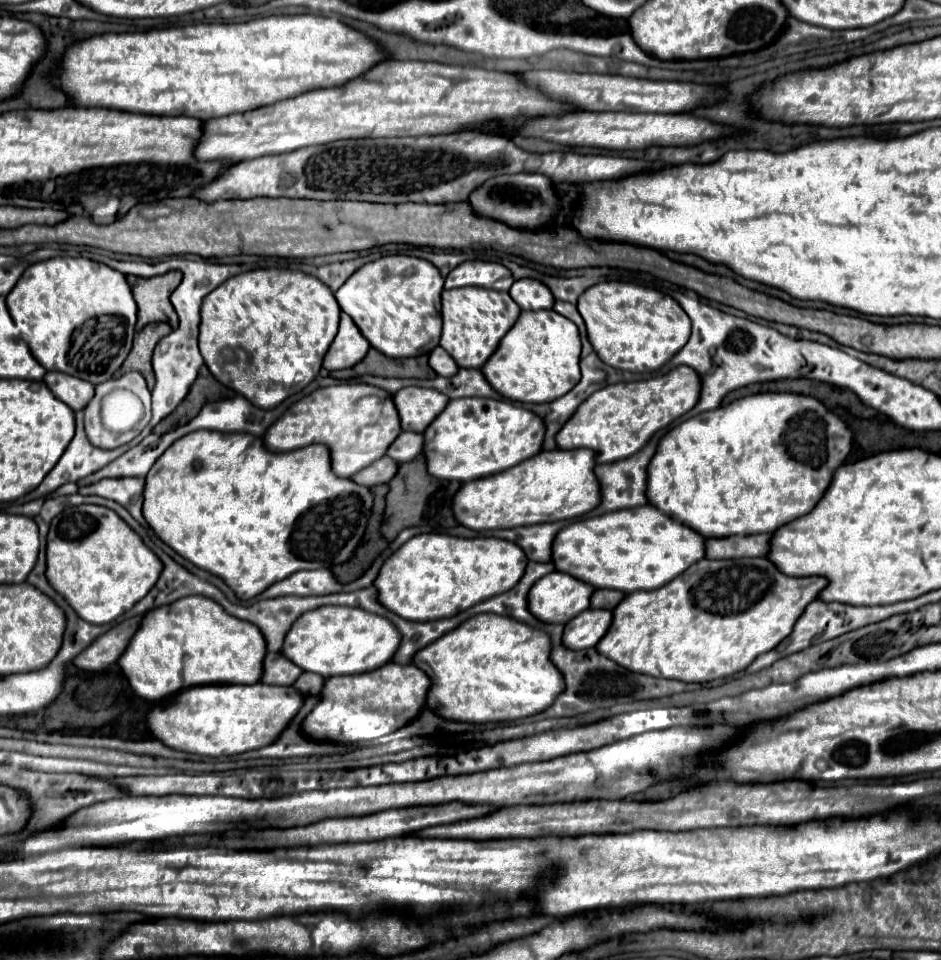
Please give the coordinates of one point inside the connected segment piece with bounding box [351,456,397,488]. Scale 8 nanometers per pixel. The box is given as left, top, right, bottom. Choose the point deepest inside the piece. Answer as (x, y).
(385, 468)

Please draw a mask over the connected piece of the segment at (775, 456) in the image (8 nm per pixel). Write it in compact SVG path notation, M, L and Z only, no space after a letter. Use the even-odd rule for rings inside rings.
M793 392L745 396L727 406L701 412L663 436L647 468L647 498L655 508L691 526L706 539L775 532L815 508L829 488L833 472L849 456L851 446L853 432L847 424L813 396Z

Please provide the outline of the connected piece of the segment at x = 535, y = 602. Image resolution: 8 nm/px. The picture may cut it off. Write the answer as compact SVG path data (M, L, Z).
M551 572L537 580L529 592L529 610L543 622L555 622L555 624L567 624L567 620L575 618L579 612L589 608L589 598L595 588L591 584L583 584L581 580L575 580L573 576L567 576L563 572Z

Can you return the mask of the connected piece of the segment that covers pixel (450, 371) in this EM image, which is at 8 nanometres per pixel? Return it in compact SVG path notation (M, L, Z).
M437 346L431 354L429 354L429 366L439 374L439 376L453 376L459 366L455 364L455 360L441 348Z

